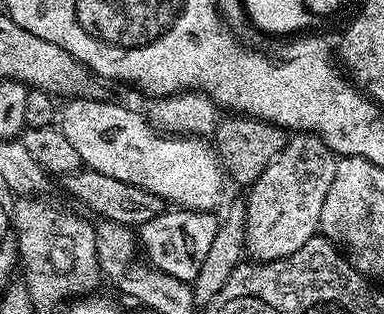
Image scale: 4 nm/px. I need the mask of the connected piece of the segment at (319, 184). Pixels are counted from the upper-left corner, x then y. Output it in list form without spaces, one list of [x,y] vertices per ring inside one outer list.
[[[297,132],[286,141],[283,152],[263,168],[263,176],[248,187],[247,205],[245,208],[245,249],[250,259],[259,262],[274,262],[283,256],[291,256],[291,252],[299,252],[307,240],[318,233],[323,212],[323,200],[327,200],[327,192],[331,188],[331,180],[335,180],[335,168],[338,155],[323,144],[317,134]]]

